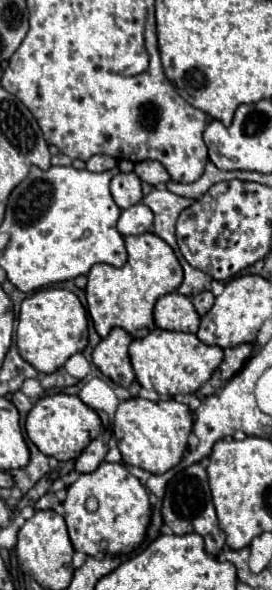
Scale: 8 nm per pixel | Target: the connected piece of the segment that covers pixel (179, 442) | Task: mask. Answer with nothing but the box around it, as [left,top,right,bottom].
[113,397,193,473]

